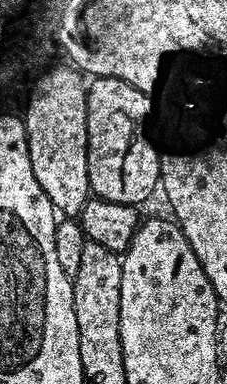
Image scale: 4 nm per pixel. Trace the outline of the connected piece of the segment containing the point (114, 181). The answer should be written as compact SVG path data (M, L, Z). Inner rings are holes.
M93 78L88 83L85 99L89 113L90 191L103 201L136 207L152 196L161 181L161 154L149 135L154 99L118 78Z

